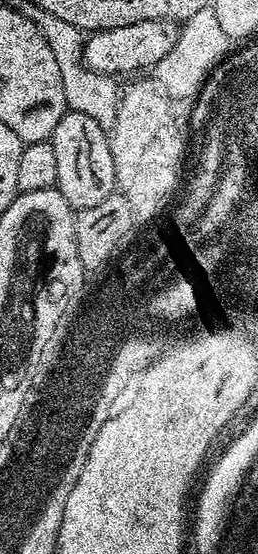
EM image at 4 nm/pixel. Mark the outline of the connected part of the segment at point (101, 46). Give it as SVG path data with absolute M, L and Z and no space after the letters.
M157 19L156 21L136 21L132 25L113 27L110 31L95 31L85 40L83 57L85 64L100 74L121 77L129 71L142 73L154 69L157 63L176 45L179 24L173 19Z

